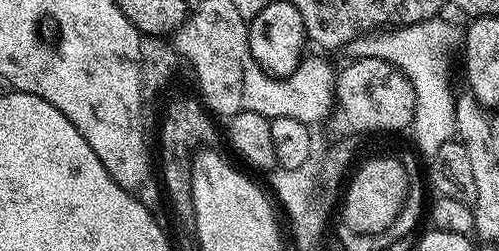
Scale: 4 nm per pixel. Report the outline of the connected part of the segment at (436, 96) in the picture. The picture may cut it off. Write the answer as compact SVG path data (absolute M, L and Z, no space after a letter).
M431 19L429 21L417 21L411 25L399 25L397 27L387 27L381 31L365 33L362 37L357 37L348 46L351 58L375 57L384 59L392 63L412 83L412 91L416 97L416 107L414 108L414 123L412 134L414 141L418 144L417 152L422 155L429 155L440 151L444 143L448 143L454 137L454 124L456 123L456 111L454 110L455 90L450 90L450 49L446 44L450 41L450 25L443 19Z

